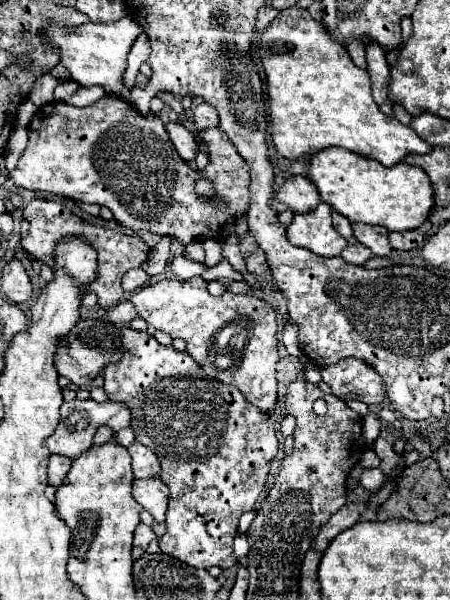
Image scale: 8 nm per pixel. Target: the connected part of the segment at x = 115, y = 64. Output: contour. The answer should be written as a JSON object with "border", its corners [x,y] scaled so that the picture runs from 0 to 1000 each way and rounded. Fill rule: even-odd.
{"border":[[[273,27],[264,37],[251,40],[180,40],[167,47],[153,43],[127,43],[113,37],[100,50],[91,50],[87,63],[104,73],[131,83],[136,107],[158,117],[158,127],[180,143],[229,143],[238,157],[260,157],[278,167],[287,167],[287,147],[269,140],[269,127],[282,113],[282,87],[296,77],[300,63],[313,57],[313,47],[291,27]]]}

